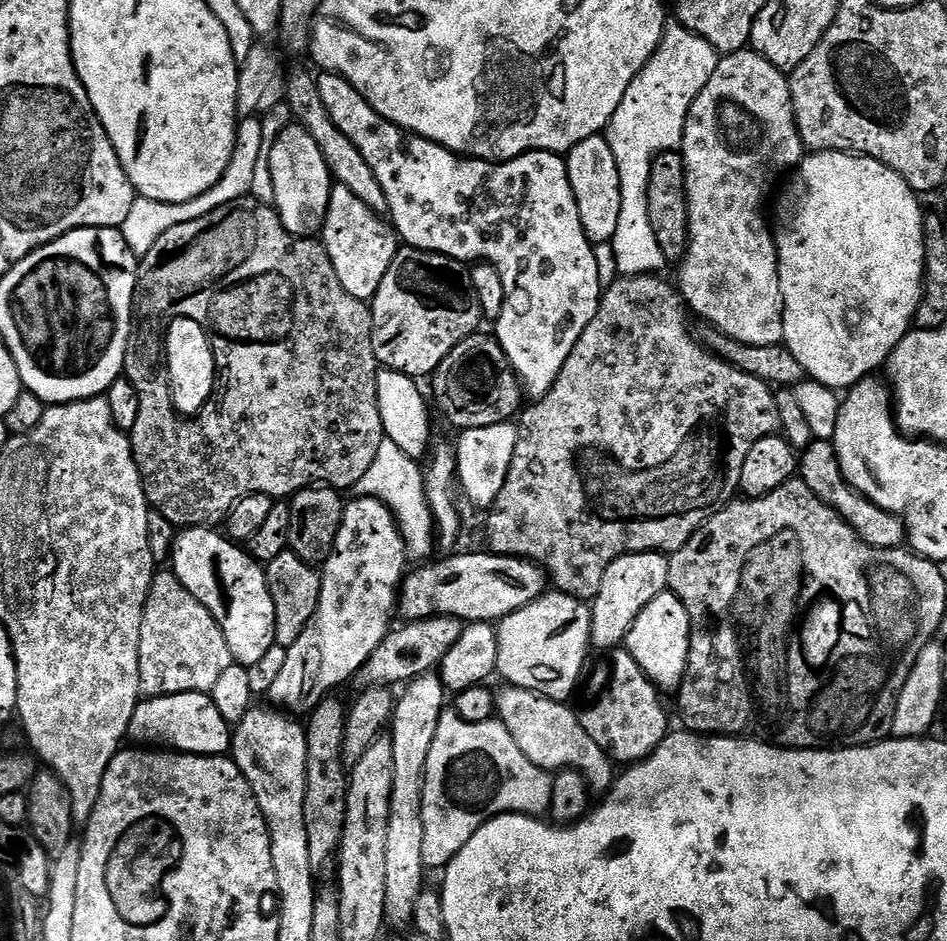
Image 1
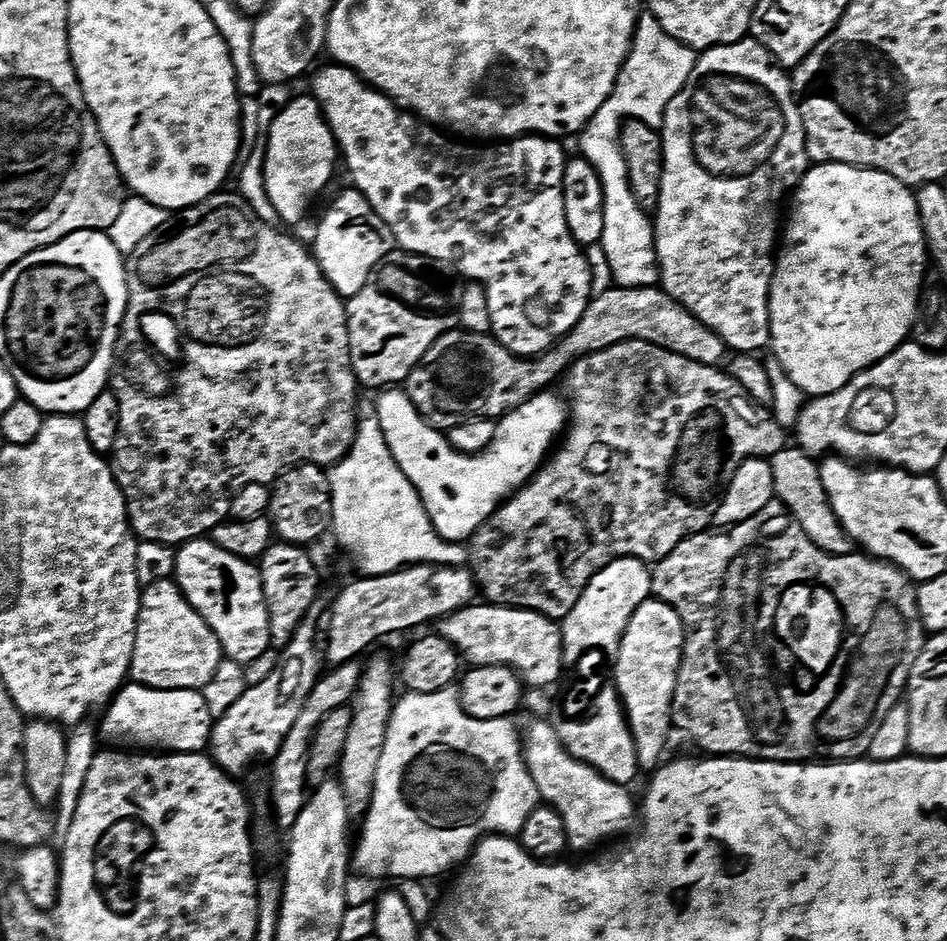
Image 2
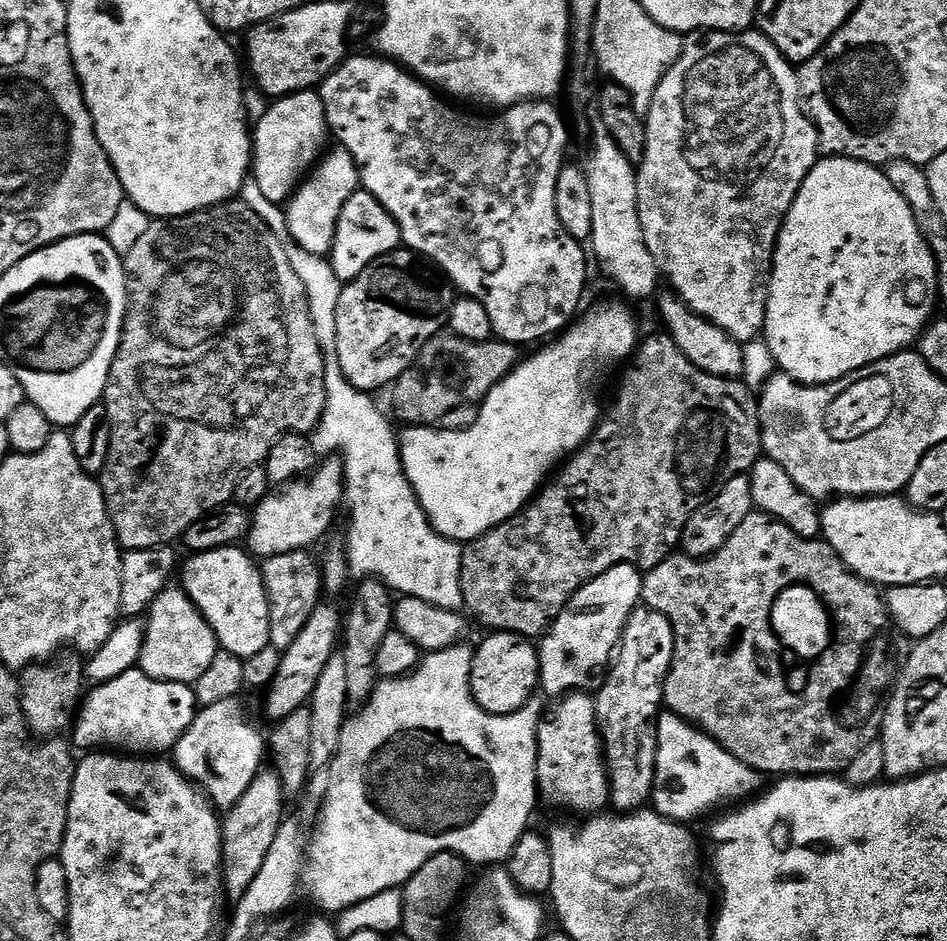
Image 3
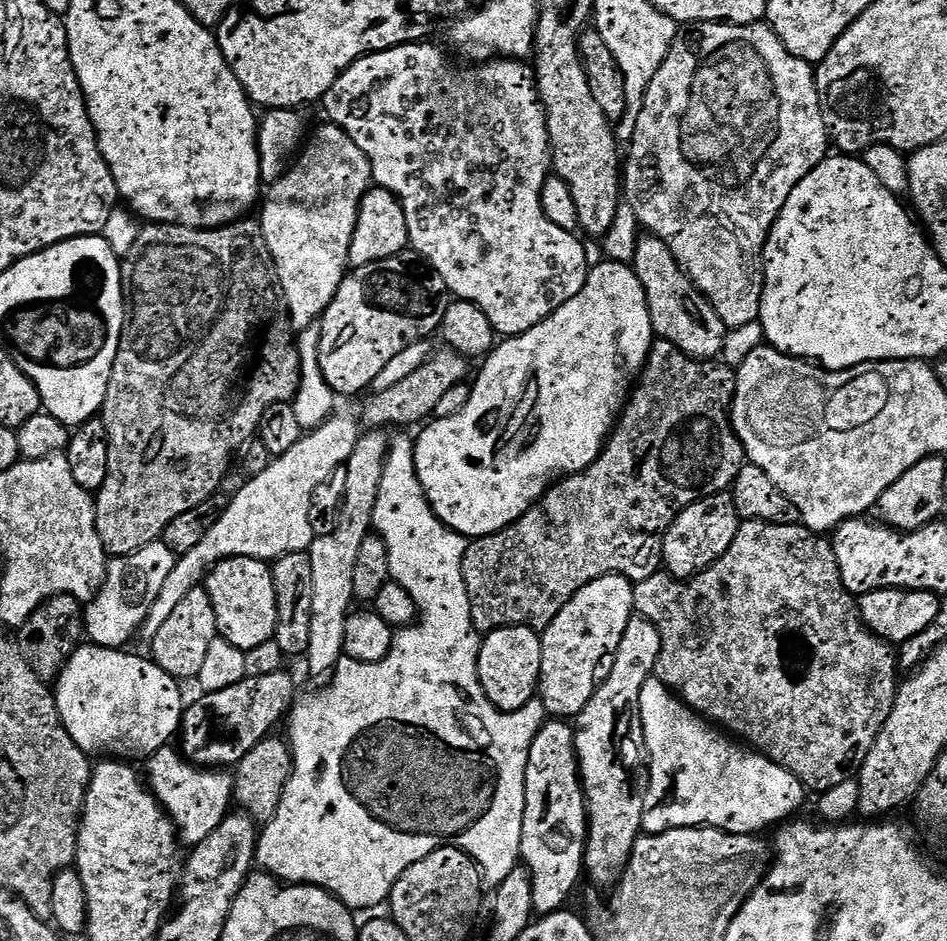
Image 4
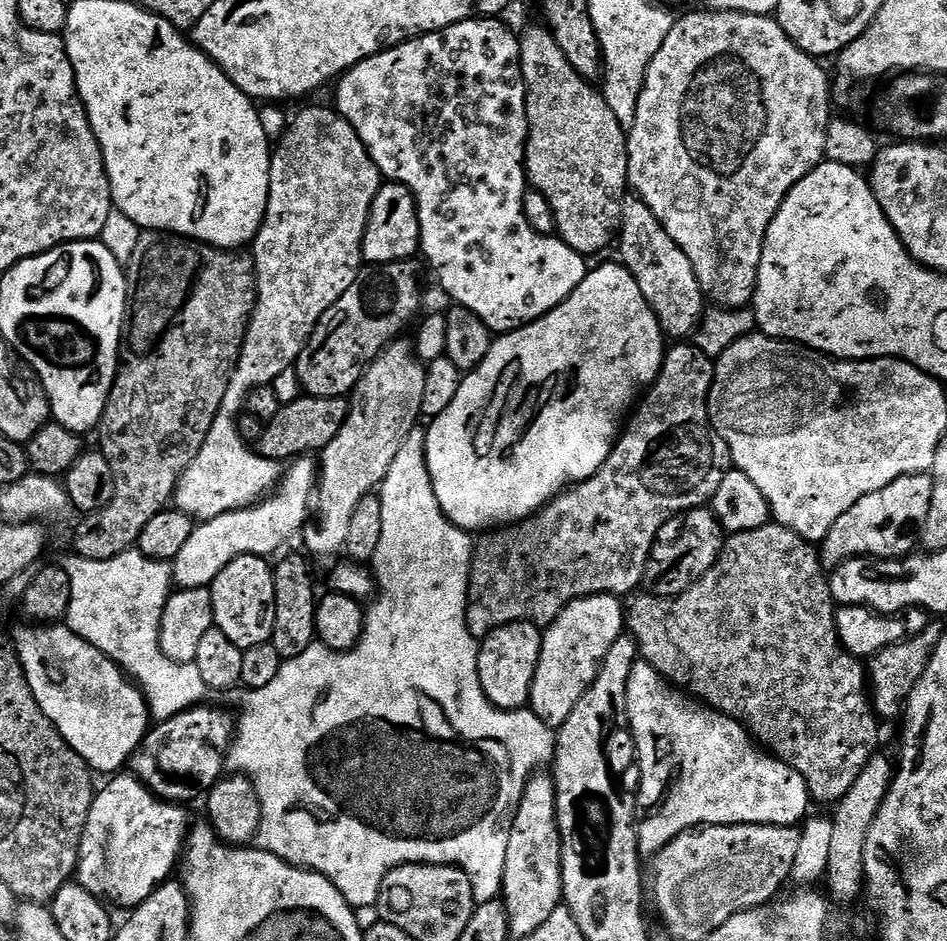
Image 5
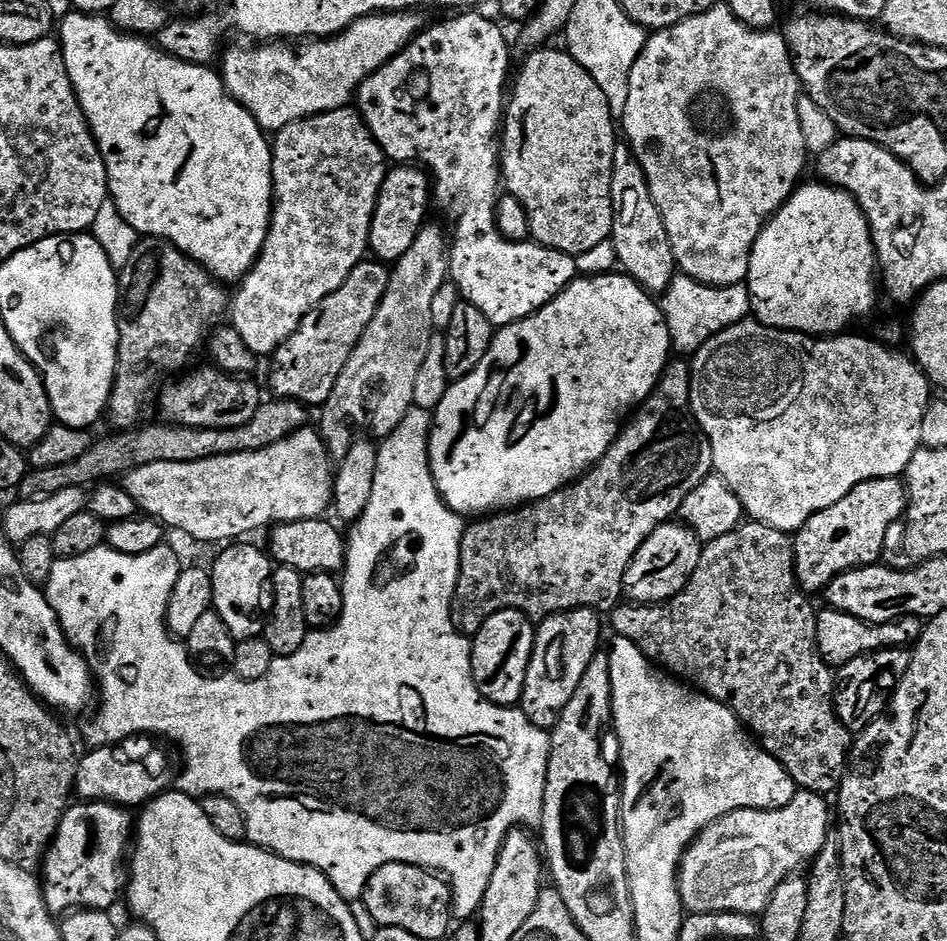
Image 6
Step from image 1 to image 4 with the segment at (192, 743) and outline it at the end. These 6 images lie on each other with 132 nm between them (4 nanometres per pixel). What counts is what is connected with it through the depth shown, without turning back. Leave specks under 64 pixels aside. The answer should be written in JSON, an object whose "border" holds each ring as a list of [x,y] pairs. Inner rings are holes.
{"border":[[[91,642],[85,643],[83,646],[78,647],[73,655],[65,661],[63,667],[59,670],[59,675],[54,680],[54,695],[58,706],[58,714],[70,734],[70,738],[74,738],[76,745],[84,752],[89,754],[108,752],[104,754],[111,754],[116,758],[132,758],[128,756],[147,758],[153,756],[160,748],[169,747],[171,740],[168,739],[180,732],[180,721],[184,719],[184,709],[186,707],[186,699],[184,700],[183,694],[180,693],[180,688],[182,688],[181,681],[170,674],[166,674],[166,670],[162,670],[162,666],[158,666],[147,655],[144,655],[145,657],[135,656],[134,653],[128,651],[119,648],[102,648],[99,644]]]}

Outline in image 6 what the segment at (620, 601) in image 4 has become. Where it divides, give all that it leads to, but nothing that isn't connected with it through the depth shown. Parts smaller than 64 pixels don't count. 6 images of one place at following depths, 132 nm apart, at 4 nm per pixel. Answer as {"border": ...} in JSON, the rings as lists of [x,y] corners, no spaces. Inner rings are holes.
{"border":[[[576,608],[572,612],[559,612],[557,616],[539,621],[530,666],[526,670],[526,686],[522,690],[522,698],[518,705],[520,711],[526,714],[526,718],[530,718],[534,726],[545,730],[555,728],[562,710],[566,710],[566,702],[574,698],[574,690],[578,690],[578,682],[582,682],[586,666],[590,666],[590,662],[598,655],[599,648],[596,647],[600,644],[599,618],[601,619],[591,608]]]}

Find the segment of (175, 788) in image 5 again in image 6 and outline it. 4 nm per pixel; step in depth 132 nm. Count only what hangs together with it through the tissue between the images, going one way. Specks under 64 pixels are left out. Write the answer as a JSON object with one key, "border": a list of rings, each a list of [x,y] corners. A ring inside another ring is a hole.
{"border":[[[131,736],[129,740],[121,740],[118,744],[93,747],[88,750],[92,752],[79,757],[75,795],[84,802],[118,804],[129,810],[148,804],[156,796],[169,791],[171,784],[168,783],[174,780],[172,756],[163,746],[151,736]]]}

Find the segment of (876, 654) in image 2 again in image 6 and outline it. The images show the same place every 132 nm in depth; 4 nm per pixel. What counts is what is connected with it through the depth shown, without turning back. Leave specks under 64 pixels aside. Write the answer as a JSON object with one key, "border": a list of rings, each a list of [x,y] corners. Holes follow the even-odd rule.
{"border":[[[744,522],[730,534],[722,534],[722,538],[709,540],[704,544],[704,552],[700,556],[698,570],[694,570],[690,582],[672,600],[651,606],[637,606],[631,602],[621,602],[612,609],[610,619],[612,619],[613,633],[634,642],[634,646],[638,646],[638,650],[642,650],[644,657],[653,664],[667,670],[681,681],[687,682],[704,695],[711,696],[713,700],[727,706],[740,719],[745,729],[755,737],[760,747],[769,752],[787,770],[790,778],[796,783],[797,789],[829,794],[828,792],[835,793],[839,789],[840,781],[843,780],[844,774],[848,770],[848,758],[852,751],[854,736],[836,716],[834,672],[818,650],[816,641],[818,612],[817,609],[812,609],[812,604],[807,599],[811,600],[796,580],[796,549],[793,537],[787,532],[779,532],[765,524]]]}

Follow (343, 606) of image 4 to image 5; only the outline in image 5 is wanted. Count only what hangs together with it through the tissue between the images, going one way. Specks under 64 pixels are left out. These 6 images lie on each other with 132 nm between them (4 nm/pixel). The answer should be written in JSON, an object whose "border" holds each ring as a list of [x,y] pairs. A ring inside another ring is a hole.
{"border":[[[404,338],[389,344],[365,368],[351,393],[344,425],[318,456],[320,509],[314,512],[316,532],[304,540],[309,557],[332,556],[343,549],[354,506],[384,483],[400,443],[421,423],[422,394],[426,394],[426,368]]]}

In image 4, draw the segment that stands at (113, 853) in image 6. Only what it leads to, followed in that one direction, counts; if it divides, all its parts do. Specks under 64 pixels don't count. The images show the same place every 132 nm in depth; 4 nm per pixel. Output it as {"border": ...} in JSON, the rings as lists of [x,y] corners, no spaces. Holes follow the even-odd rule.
{"border":[[[160,748],[153,756],[147,757],[146,783],[149,792],[171,818],[181,845],[195,846],[206,842],[206,838],[210,838],[210,834],[214,834],[214,830],[218,830],[218,826],[222,826],[222,822],[230,815],[231,808],[228,807],[234,804],[233,773],[219,768],[197,768],[195,764],[189,764],[177,749],[175,752],[174,748]]]}

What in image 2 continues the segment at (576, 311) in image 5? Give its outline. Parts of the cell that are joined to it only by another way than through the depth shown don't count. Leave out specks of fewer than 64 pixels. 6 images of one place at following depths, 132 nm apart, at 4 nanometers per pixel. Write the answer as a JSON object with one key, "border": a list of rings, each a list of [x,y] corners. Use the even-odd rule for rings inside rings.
{"border":[[[393,386],[387,390],[381,391],[380,396],[376,400],[376,408],[374,408],[374,415],[378,418],[378,422],[382,426],[382,434],[386,438],[386,442],[390,446],[393,458],[398,462],[398,466],[406,474],[406,478],[410,478],[410,482],[418,490],[418,494],[424,503],[424,509],[428,512],[428,517],[432,520],[434,530],[444,540],[451,540],[453,542],[468,542],[471,541],[472,535],[484,525],[489,518],[496,513],[497,508],[508,499],[509,496],[520,491],[537,472],[540,471],[542,465],[545,463],[546,457],[553,451],[554,445],[557,443],[558,437],[565,431],[566,425],[570,420],[570,412],[566,407],[565,401],[560,400],[555,396],[555,391],[545,390],[537,393],[536,396],[530,397],[528,400],[522,402],[518,407],[513,409],[512,412],[507,412],[504,416],[496,421],[496,429],[494,430],[494,438],[489,442],[488,447],[481,450],[481,452],[459,452],[452,443],[448,440],[447,435],[440,434],[436,436],[437,429],[429,424],[427,420],[421,416],[420,411],[414,407],[410,402],[407,391],[401,390],[399,387]]]}

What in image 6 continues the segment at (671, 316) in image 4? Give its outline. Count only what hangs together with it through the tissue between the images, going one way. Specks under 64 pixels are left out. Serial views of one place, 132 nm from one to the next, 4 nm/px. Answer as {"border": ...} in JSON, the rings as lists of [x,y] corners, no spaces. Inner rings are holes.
{"border":[[[627,146],[617,147],[614,166],[616,167],[612,171],[614,222],[610,248],[616,251],[616,256],[624,267],[621,269],[645,292],[667,293],[678,275],[678,265],[674,250],[670,246],[670,238],[666,234],[666,226],[662,222],[662,214],[658,214],[654,198],[650,198],[650,186],[646,182],[646,174],[642,166],[636,163],[631,148]]]}

